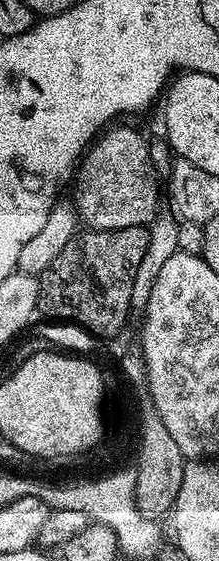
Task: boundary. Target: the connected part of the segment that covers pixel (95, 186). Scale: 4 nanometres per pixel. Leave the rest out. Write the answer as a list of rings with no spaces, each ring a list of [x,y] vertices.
[[[117,126],[106,129],[85,151],[79,169],[75,174],[77,182],[77,202],[75,209],[78,219],[90,230],[114,230],[115,228],[131,228],[132,226],[148,227],[158,217],[157,181],[159,175],[153,168],[149,155],[150,143],[137,130],[129,126]]]

